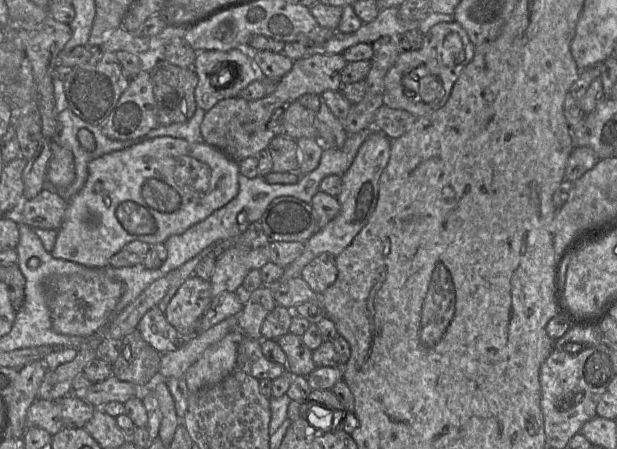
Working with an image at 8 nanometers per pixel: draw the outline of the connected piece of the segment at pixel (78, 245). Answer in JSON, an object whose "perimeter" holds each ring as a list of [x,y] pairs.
{"perimeter":[[[156,137],[105,154],[89,163],[84,186],[67,201],[65,218],[50,253],[54,258],[90,268],[107,267],[111,257],[129,242],[164,243],[170,236],[185,232],[226,205],[239,192],[239,174],[239,164],[219,149],[174,137]]]}

